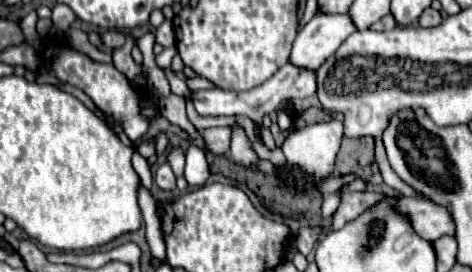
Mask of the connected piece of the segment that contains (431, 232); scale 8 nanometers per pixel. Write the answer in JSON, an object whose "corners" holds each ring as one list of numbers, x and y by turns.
{"corners":[[399,198,399,210,411,216,415,232,427,240,455,236,455,220,451,210,445,206,439,206,427,198]]}

